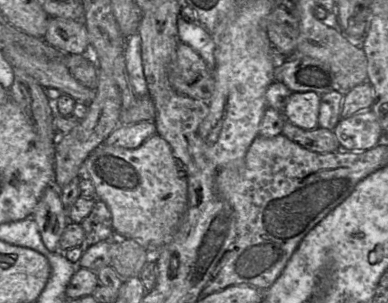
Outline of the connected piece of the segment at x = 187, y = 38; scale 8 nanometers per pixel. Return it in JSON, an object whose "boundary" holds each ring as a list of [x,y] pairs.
{"boundary":[[[179,16],[177,28],[180,42],[188,44],[213,70],[215,67],[215,43],[212,35],[199,22],[187,22]]]}

